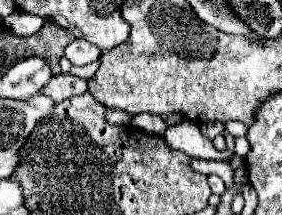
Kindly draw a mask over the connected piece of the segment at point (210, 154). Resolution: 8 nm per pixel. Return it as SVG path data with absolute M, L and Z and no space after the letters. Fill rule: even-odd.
M183 121L175 127L167 127L167 131L163 133L163 139L169 147L187 153L189 157L197 157L197 159L223 159L227 161L231 155L221 153L213 147L211 139L207 139L199 127L191 121Z

